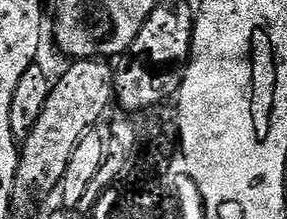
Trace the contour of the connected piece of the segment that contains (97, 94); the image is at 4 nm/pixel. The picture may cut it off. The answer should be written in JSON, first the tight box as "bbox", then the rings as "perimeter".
{"bbox":[16,58,116,194],"perimeter":[[[81,58],[71,63],[72,67],[52,82],[52,91],[46,100],[46,106],[42,108],[42,116],[38,116],[38,124],[34,124],[34,132],[23,139],[20,146],[20,163],[16,173],[16,190],[24,194],[48,194],[59,187],[60,182],[64,179],[66,164],[70,164],[70,156],[74,156],[74,148],[82,140],[82,136],[93,129],[92,126],[104,113],[111,107],[114,102],[116,93],[116,71],[113,63],[108,60],[98,58]]]}

